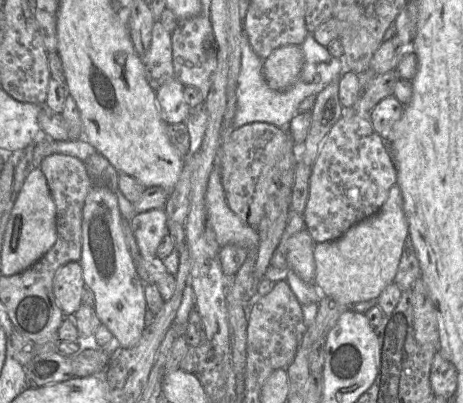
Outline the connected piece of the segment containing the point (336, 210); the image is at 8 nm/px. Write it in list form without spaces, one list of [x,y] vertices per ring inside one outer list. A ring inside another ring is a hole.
[[[347,111],[330,130],[328,136],[324,140],[320,153],[314,165],[312,166],[309,198],[303,213],[303,218],[305,221],[305,229],[308,231],[308,233],[310,234],[315,243],[323,243],[327,241],[337,240],[353,225],[376,214],[381,209],[386,199],[388,198],[390,188],[396,184],[397,184],[397,169],[394,160],[391,156],[391,152],[387,147],[386,141],[374,130],[373,125],[368,116],[358,115],[355,112]]]

